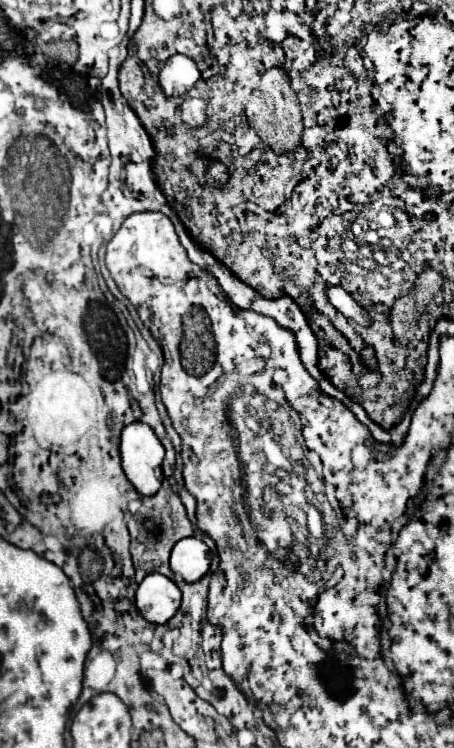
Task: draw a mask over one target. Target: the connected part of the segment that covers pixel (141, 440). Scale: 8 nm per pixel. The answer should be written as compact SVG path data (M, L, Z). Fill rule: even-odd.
M135 421L123 427L121 433L121 465L127 479L141 495L153 495L161 487L161 461L165 449L157 439L155 431Z

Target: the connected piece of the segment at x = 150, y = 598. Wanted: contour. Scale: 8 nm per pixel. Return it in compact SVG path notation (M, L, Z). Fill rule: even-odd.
M149 573L137 587L135 605L151 623L167 623L181 605L179 587L161 573Z

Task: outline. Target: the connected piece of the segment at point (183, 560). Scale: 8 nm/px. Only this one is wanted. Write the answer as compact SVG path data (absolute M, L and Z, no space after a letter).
M187 537L175 543L171 551L171 569L173 573L179 573L187 583L199 581L209 571L209 565L211 555L209 547L203 541Z

